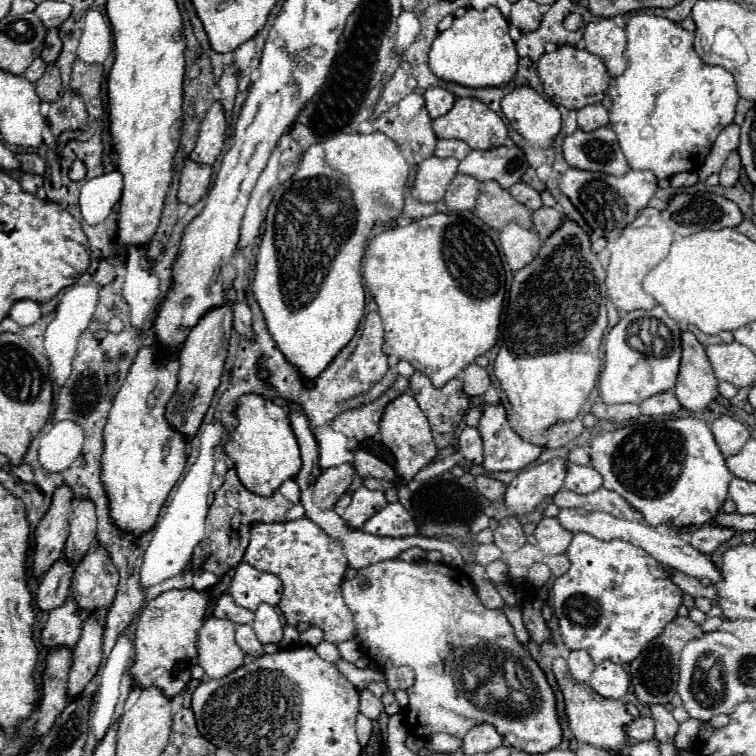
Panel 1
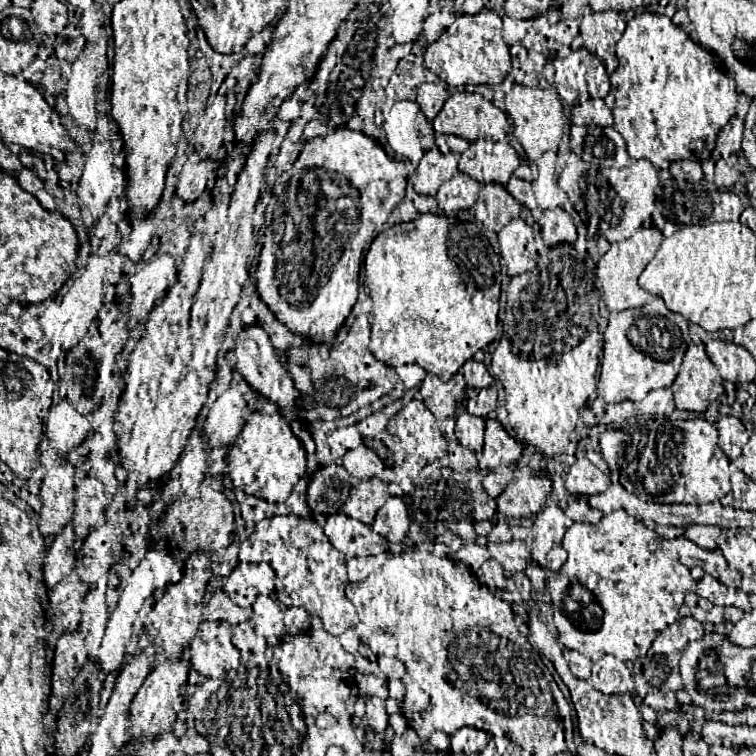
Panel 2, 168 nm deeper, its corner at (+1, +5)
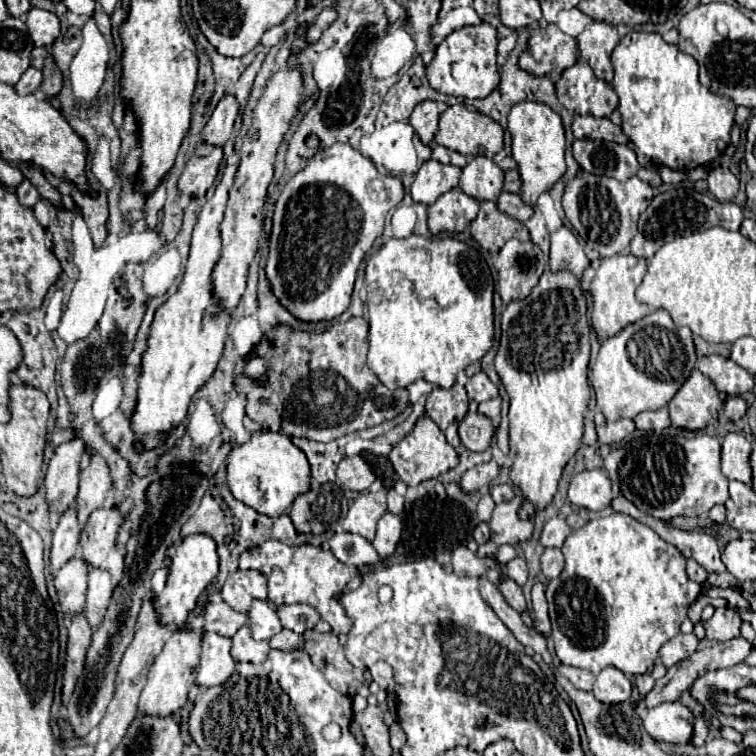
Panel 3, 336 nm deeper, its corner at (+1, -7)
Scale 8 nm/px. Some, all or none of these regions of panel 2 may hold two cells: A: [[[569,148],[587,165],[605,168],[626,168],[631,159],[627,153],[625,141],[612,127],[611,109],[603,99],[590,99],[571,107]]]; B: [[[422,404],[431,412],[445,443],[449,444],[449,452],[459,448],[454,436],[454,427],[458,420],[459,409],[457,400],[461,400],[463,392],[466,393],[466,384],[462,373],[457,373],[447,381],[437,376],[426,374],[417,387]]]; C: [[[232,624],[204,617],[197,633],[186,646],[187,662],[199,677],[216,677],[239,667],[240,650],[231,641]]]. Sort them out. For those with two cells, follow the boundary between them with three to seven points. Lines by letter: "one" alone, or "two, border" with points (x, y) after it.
A: two, border (570, 124), (579, 127), (590, 124), (609, 125), (611, 127)
B: one
C: one

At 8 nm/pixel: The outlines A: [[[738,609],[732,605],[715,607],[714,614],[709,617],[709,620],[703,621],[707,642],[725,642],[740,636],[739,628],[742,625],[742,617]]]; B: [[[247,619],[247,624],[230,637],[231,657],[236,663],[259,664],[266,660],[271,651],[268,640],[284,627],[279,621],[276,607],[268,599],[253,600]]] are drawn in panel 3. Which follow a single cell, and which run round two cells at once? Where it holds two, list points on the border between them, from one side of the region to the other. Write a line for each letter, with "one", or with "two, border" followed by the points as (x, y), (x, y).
A: one
B: two, border (246, 624), (254, 639), (267, 641)

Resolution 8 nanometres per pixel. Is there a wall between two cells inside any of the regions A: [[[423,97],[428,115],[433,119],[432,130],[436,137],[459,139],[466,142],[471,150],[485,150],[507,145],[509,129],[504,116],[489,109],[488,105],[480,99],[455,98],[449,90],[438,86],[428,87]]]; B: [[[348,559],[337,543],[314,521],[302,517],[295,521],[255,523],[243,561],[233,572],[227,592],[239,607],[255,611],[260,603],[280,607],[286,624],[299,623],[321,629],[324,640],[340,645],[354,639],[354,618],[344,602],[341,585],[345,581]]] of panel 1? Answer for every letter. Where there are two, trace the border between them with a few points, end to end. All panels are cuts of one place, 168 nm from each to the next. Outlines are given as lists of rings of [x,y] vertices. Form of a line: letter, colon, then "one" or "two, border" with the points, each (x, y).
A: two, border (455, 98), (451, 107), (444, 114), (433, 119)
B: two, border (243, 561), (259, 570), (271, 572), (281, 581), (282, 591), (278, 604)

